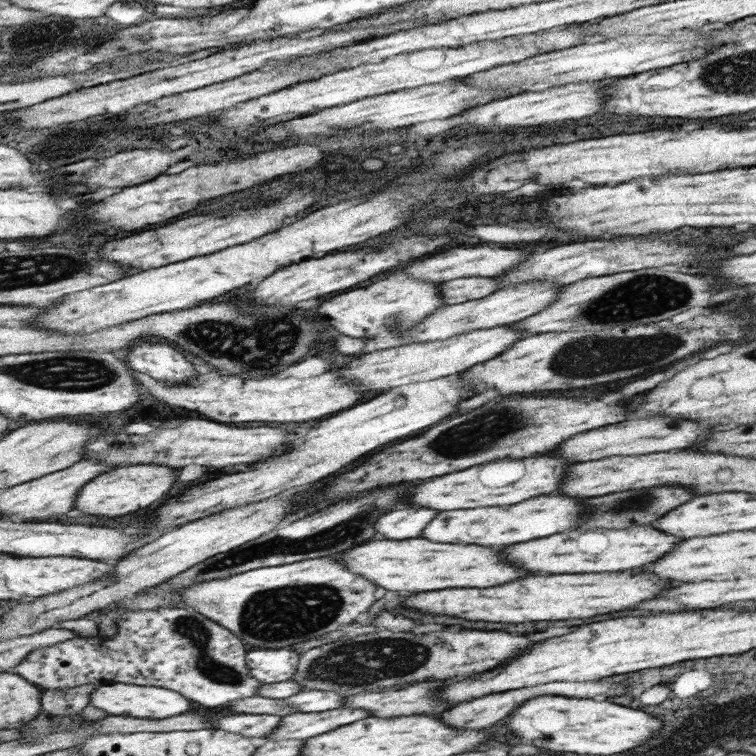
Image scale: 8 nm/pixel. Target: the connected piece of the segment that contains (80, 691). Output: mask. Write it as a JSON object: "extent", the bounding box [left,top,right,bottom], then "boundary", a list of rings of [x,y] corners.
{"extent":[43,684,99,716],"boundary":[[[86,684],[76,687],[46,689],[43,694],[45,713],[58,716],[73,716],[91,705],[91,694],[99,688],[98,684]]]}

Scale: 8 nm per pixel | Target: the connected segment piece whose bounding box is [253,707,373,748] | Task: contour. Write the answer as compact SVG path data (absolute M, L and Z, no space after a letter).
M341 707L340 709L325 712L291 713L281 718L281 727L276 732L271 732L267 738L253 737L257 748L263 746L267 740L283 741L295 739L309 739L321 736L327 732L341 729L343 726L353 725L359 720L373 717L367 709Z

